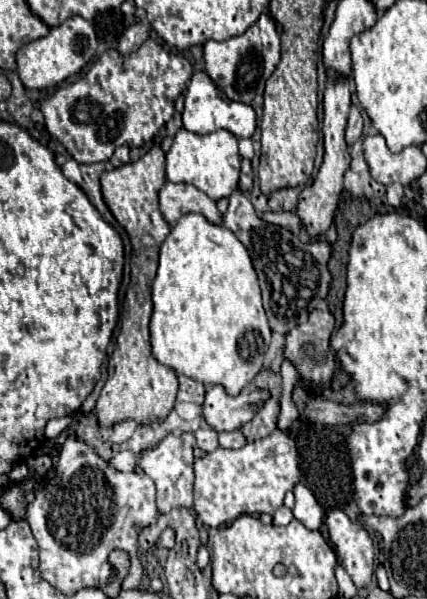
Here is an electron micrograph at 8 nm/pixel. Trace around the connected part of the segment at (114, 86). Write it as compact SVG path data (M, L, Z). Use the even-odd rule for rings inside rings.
M149 37L129 57L119 55L115 49L101 53L99 59L91 65L91 69L83 77L65 87L59 87L53 95L45 97L41 101L41 113L45 115L45 125L49 133L63 143L63 147L77 163L109 161L115 147L119 145L143 147L153 141L157 131L173 117L175 99L187 89L191 73L193 67L181 53L169 51L157 39Z

